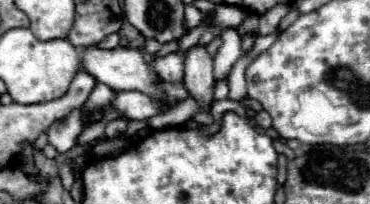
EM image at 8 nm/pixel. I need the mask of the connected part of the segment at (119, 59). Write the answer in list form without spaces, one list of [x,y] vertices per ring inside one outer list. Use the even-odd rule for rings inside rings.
[[[88,46],[82,50],[82,68],[92,74],[98,82],[110,86],[114,92],[122,92],[122,90],[140,90],[140,92],[146,92],[154,98],[160,98],[162,94],[168,96],[170,100],[174,102],[180,102],[188,96],[184,84],[170,84],[170,82],[162,82],[152,70],[150,66],[146,64],[144,56],[140,50],[134,50],[134,48],[114,48],[114,50],[104,50],[104,48],[98,48],[98,46]]]

